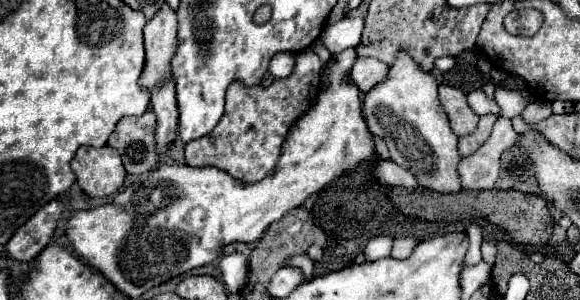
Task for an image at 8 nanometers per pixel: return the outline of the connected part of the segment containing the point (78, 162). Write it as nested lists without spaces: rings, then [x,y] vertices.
[[[109,145],[101,149],[79,147],[71,169],[77,175],[79,187],[91,197],[113,195],[127,177],[121,155]]]

